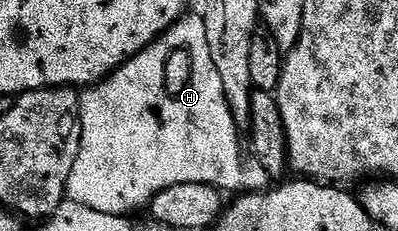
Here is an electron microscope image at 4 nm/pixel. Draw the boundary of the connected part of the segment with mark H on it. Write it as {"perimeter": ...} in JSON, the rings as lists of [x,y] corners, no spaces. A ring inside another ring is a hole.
{"perimeter":[[[201,16],[181,17],[170,30],[160,34],[131,61],[124,62],[105,81],[89,86],[80,100],[82,142],[66,184],[69,200],[84,203],[92,211],[130,215],[145,210],[160,191],[180,183],[204,183],[219,191],[241,183],[244,145],[238,142],[240,130],[232,119],[228,99],[224,99],[220,75],[212,64],[212,51],[208,51],[208,35]]]}

